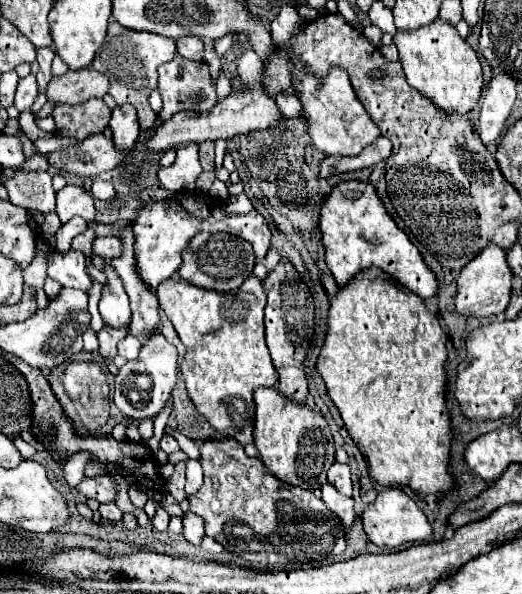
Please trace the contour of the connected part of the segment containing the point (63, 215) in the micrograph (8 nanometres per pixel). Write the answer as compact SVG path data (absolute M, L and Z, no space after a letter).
M67 184L63 190L57 192L57 216L61 218L63 224L69 222L73 216L81 216L87 222L93 222L95 220L93 198L81 186Z

